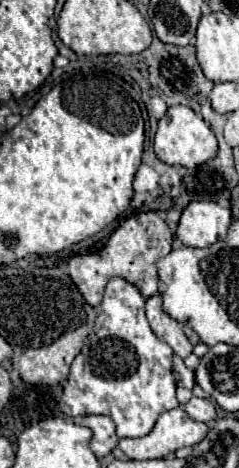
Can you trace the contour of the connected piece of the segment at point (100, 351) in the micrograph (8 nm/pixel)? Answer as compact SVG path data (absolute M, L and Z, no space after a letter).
M115 277L107 283L97 323L79 357L85 357L83 375L73 375L71 365L59 401L59 409L65 415L107 415L117 427L117 437L143 437L153 429L163 411L179 407L171 373L173 351L155 337L145 317L145 297L125 279Z

